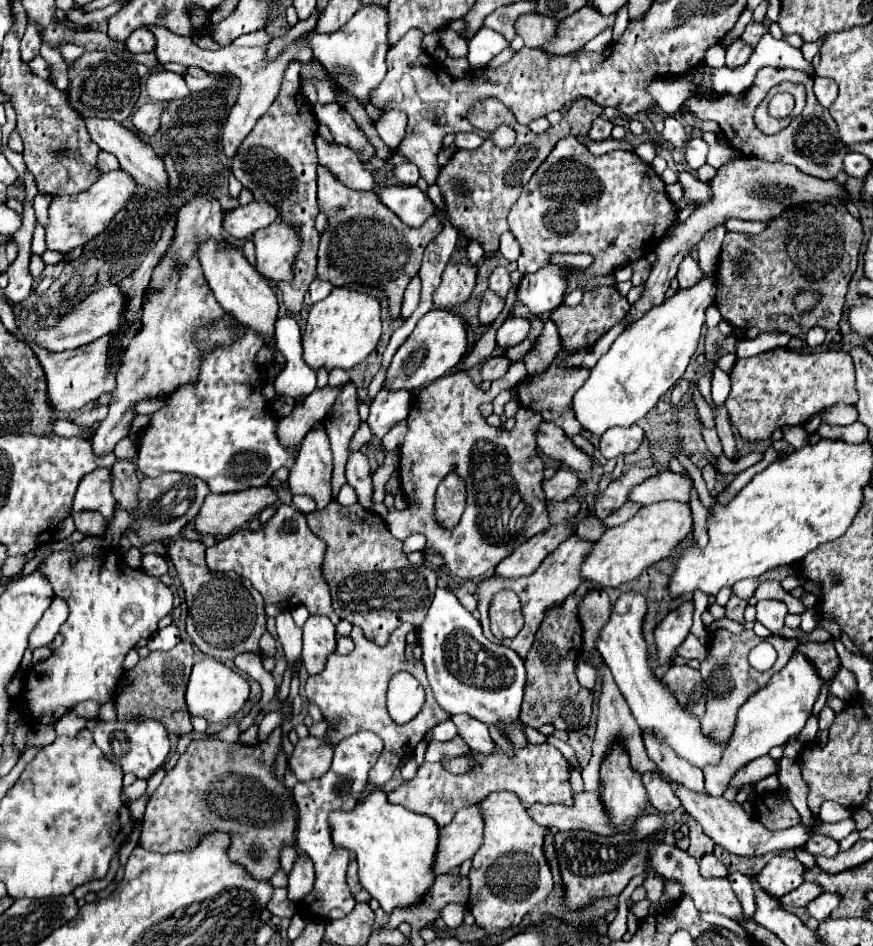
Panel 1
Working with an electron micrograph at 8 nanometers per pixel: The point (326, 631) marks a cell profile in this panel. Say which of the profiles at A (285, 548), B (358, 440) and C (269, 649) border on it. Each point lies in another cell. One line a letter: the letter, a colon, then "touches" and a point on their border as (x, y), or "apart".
A: touches (325, 616)
B: apart
C: apart

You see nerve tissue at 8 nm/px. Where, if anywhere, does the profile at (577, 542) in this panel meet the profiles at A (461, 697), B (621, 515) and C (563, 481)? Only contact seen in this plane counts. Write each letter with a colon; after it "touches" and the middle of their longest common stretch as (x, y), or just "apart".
A: touches (514, 650)
B: apart
C: apart

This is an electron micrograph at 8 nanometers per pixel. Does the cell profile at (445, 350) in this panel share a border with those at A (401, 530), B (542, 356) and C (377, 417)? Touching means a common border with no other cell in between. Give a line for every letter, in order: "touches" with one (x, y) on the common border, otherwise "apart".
A: touches (432, 382)
B: apart
C: touches (398, 388)

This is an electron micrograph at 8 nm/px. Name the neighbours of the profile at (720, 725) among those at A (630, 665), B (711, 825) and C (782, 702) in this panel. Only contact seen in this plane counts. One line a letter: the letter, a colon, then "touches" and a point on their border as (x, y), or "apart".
A: touches (709, 736)
B: apart
C: touches (756, 692)

